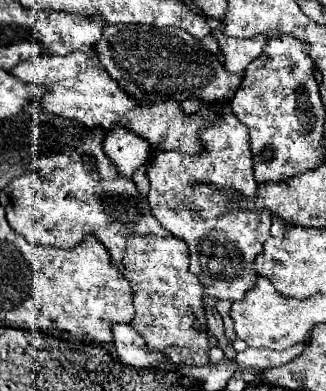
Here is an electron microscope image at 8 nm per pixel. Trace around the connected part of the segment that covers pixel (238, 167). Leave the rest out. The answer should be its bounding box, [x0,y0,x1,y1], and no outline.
[146,102,272,302]

